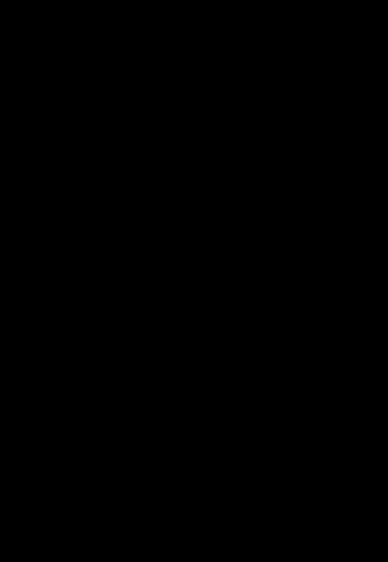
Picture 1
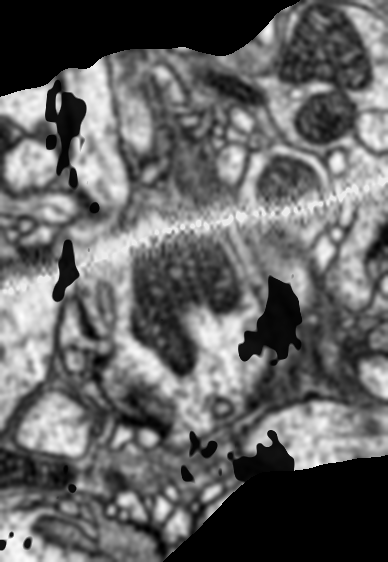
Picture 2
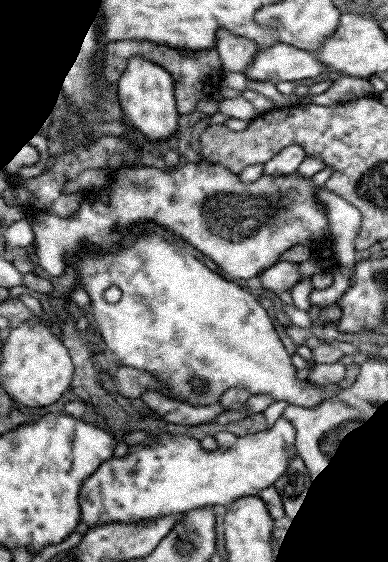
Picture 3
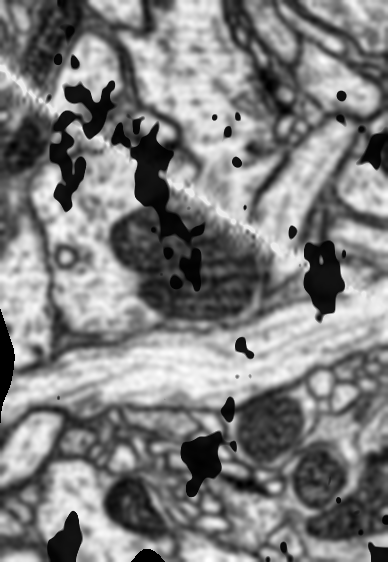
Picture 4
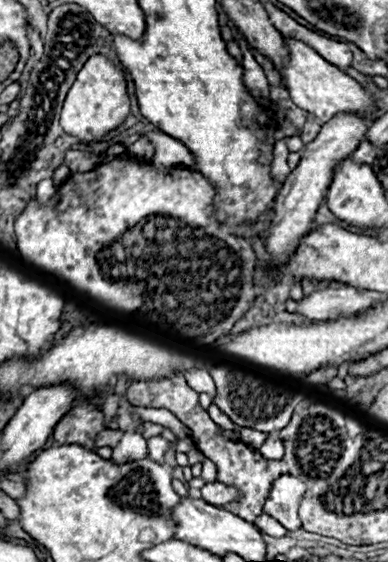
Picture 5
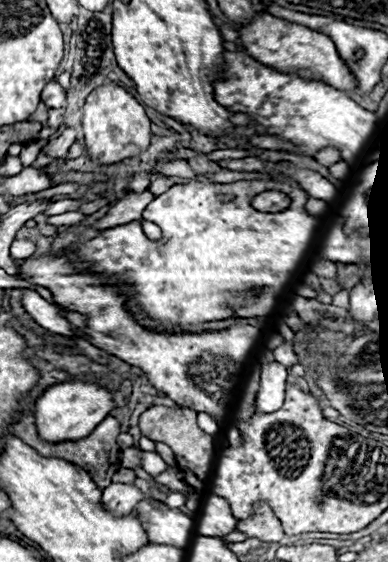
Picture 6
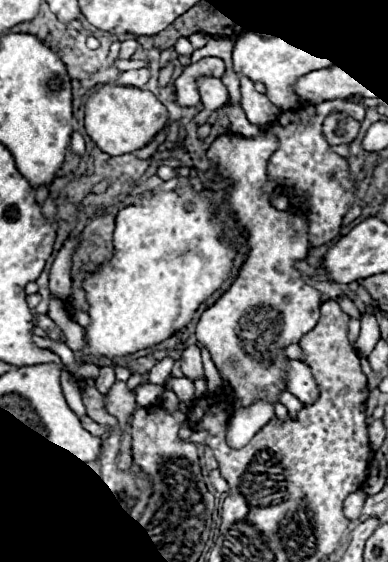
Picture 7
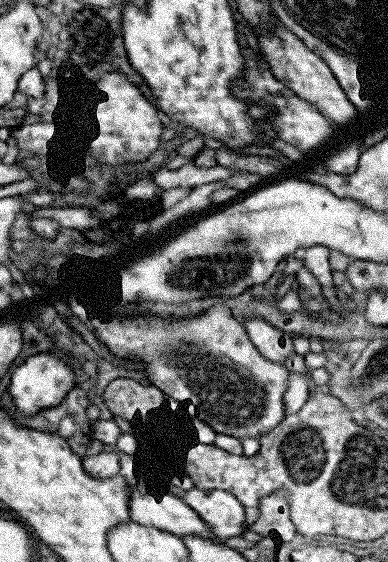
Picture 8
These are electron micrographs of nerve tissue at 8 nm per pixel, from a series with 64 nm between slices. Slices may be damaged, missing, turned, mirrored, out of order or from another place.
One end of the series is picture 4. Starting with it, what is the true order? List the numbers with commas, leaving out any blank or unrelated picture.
4, 5, 2, 8, 6, 3, 7

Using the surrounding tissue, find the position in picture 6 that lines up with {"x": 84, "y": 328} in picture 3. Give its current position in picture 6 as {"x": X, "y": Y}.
{"x": 145, "y": 189}

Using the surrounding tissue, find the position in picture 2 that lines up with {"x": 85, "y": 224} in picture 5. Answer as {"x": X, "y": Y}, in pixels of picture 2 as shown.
{"x": 157, "y": 395}

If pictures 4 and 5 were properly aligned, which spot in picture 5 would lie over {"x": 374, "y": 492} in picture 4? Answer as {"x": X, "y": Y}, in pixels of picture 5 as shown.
{"x": 377, "y": 465}

